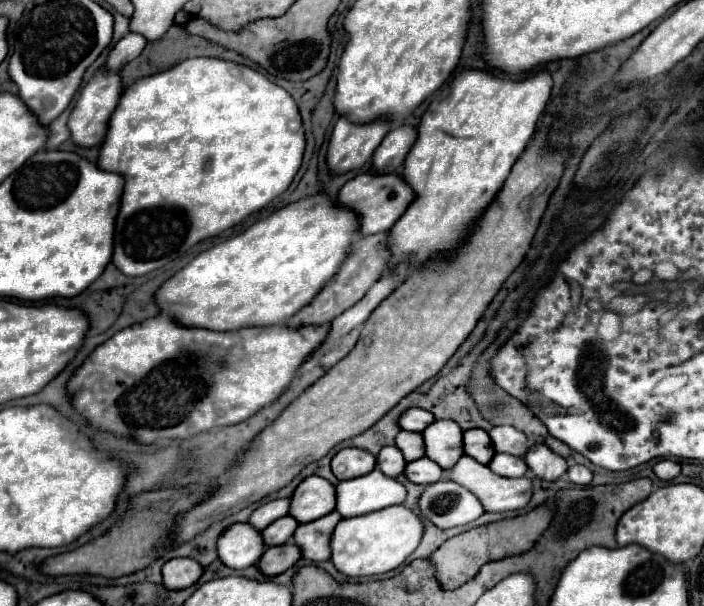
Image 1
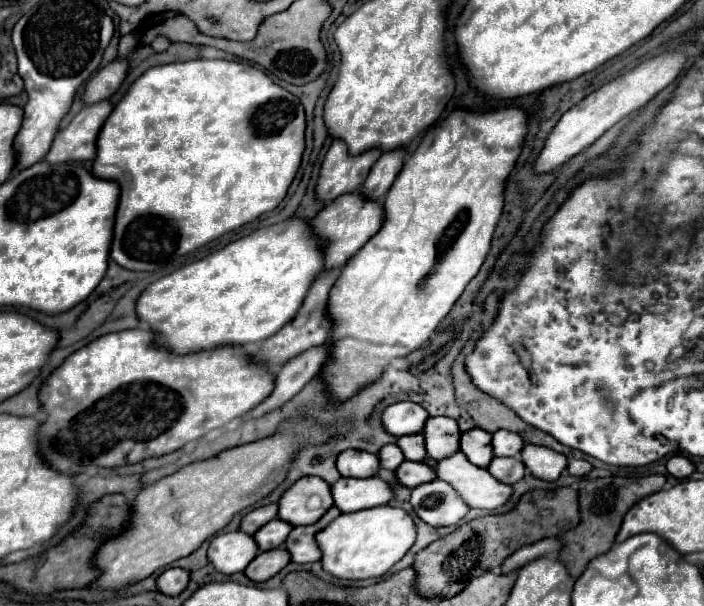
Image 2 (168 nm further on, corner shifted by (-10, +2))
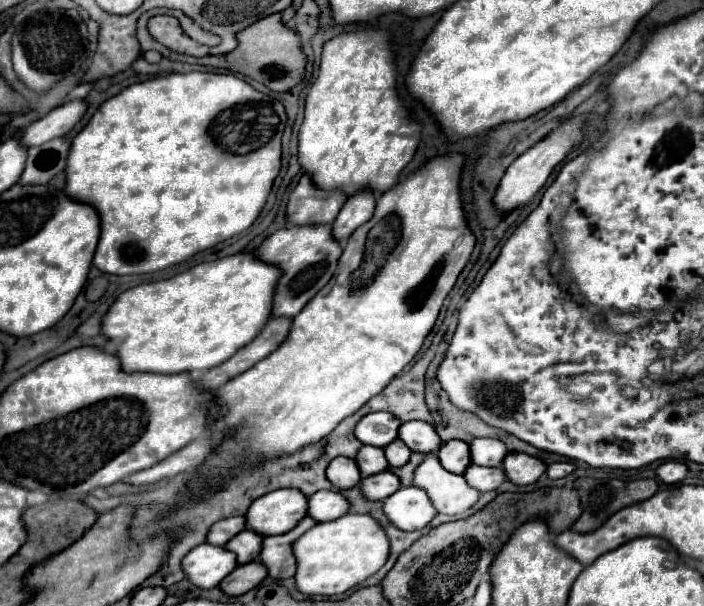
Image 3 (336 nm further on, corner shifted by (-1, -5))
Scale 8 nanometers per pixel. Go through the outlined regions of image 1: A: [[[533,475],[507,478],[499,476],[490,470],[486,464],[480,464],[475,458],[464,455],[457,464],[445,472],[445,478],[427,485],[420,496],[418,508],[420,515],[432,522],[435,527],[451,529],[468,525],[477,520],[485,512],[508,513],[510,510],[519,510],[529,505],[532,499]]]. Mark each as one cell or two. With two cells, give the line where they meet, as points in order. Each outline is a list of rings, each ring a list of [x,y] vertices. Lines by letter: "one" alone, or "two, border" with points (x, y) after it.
A: two, border (445, 478), (463, 485), (477, 498), (486, 510)

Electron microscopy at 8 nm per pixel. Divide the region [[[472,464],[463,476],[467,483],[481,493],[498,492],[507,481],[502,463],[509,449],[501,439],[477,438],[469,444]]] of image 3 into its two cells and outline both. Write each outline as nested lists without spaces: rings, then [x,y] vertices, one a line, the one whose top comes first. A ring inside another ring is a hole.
[[[477,438],[469,444],[472,464],[502,468],[503,459],[509,449],[501,439]]]
[[[470,464],[470,467],[466,468],[463,476],[471,487],[478,489],[482,494],[487,492],[498,492],[499,487],[507,481],[507,476],[503,468],[474,464]]]

